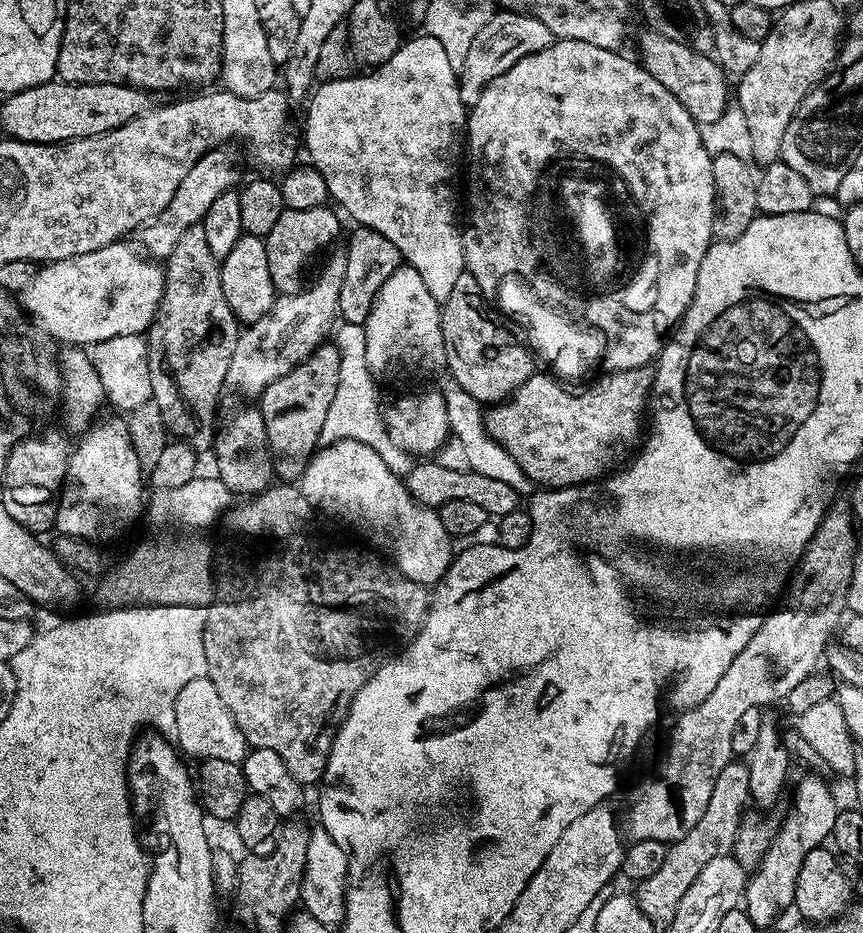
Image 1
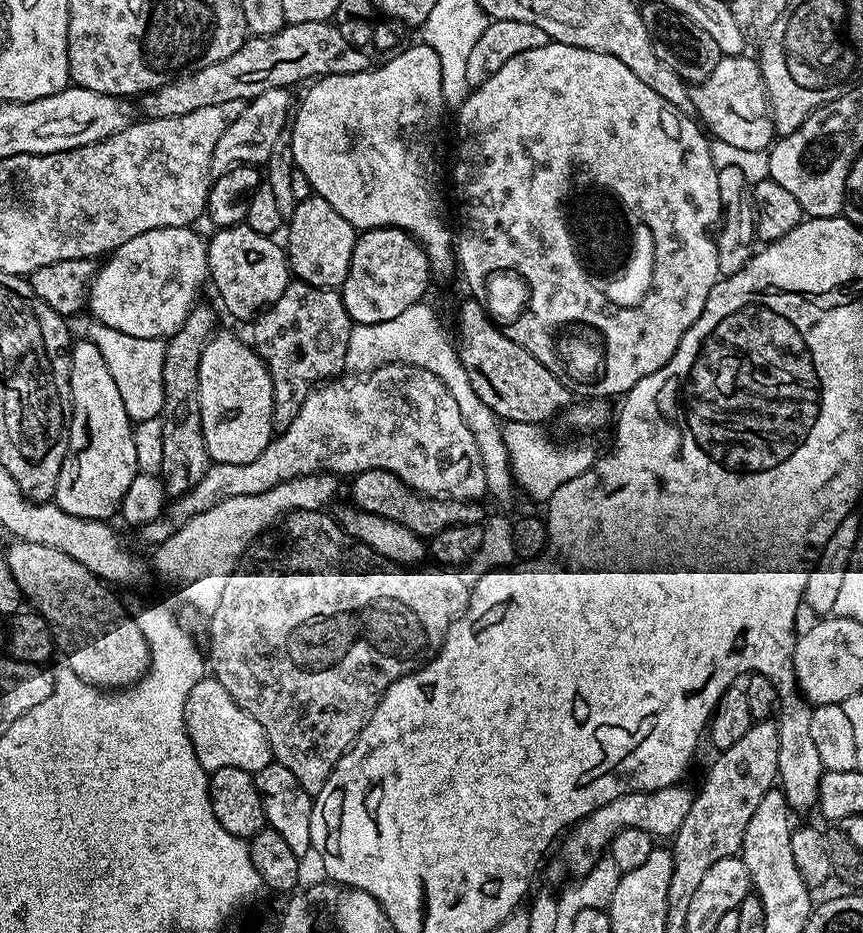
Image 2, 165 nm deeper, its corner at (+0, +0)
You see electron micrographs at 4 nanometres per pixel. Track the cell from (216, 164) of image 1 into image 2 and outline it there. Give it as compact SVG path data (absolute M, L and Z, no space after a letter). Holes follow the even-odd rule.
M271 88L245 103L242 114L238 114L238 118L234 118L234 122L230 122L230 126L226 126L226 130L218 138L218 146L214 146L210 169L213 177L226 174L226 170L234 170L240 164L253 166L266 164L274 142L284 129L289 127L290 117L294 112L292 94L287 88Z

